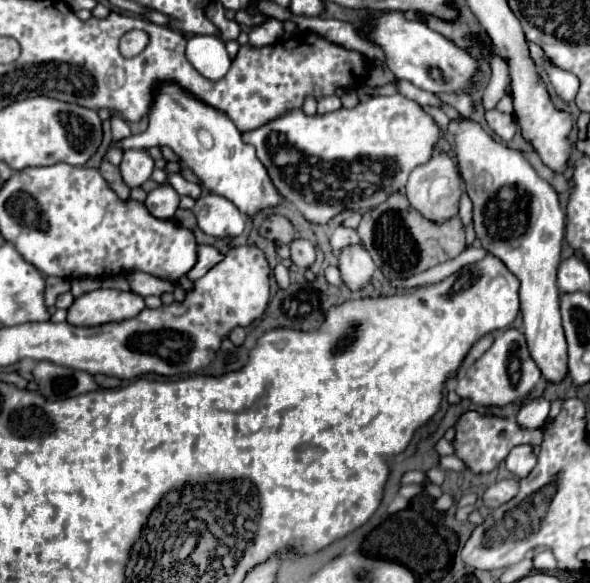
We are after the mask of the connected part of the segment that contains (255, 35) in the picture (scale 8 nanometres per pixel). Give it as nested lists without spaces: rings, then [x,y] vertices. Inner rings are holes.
[[[266,17],[264,23],[254,25],[250,29],[250,45],[254,47],[264,47],[264,45],[272,45],[278,43],[284,35],[284,23],[274,19],[274,17]]]

